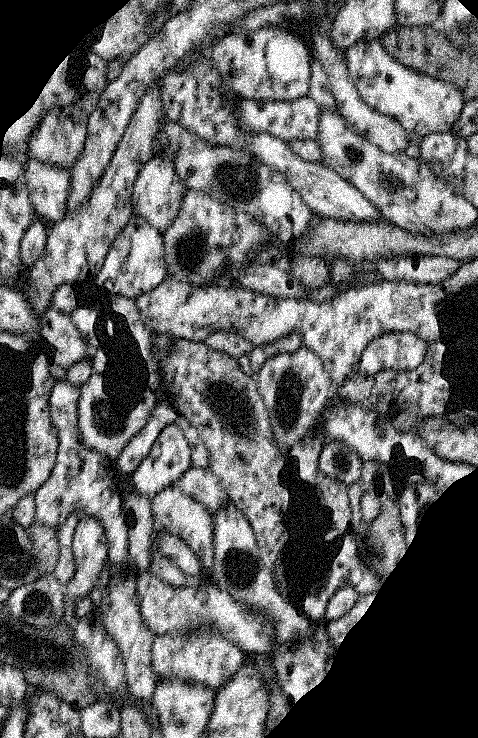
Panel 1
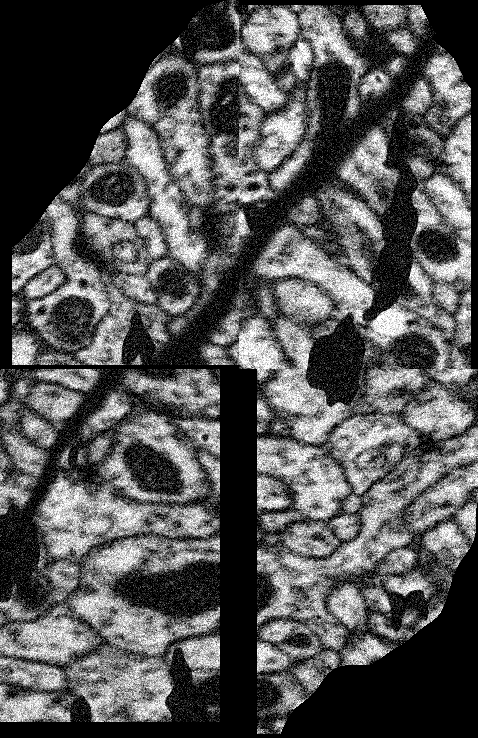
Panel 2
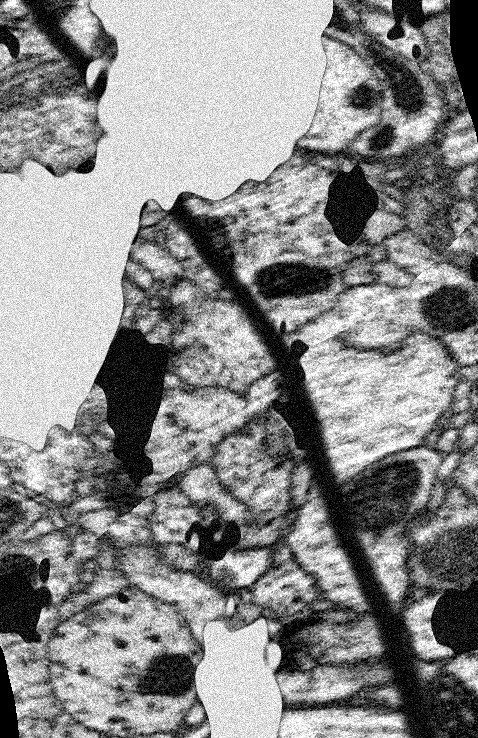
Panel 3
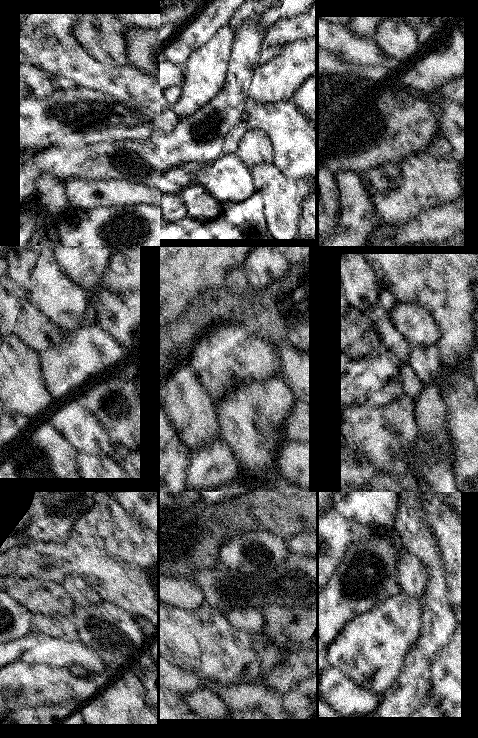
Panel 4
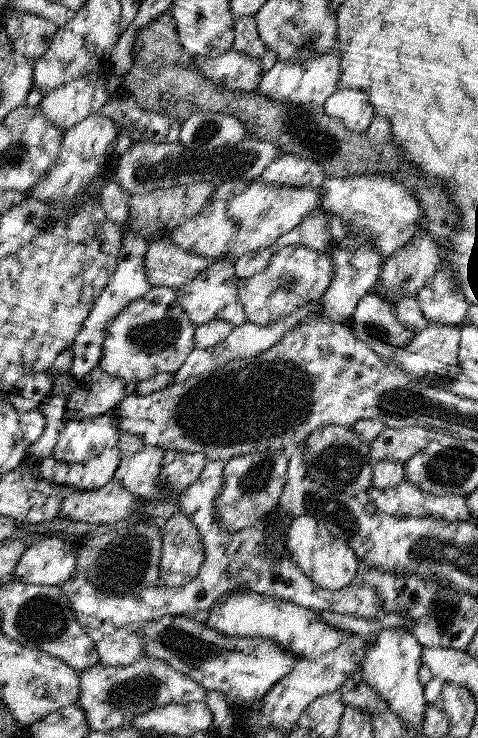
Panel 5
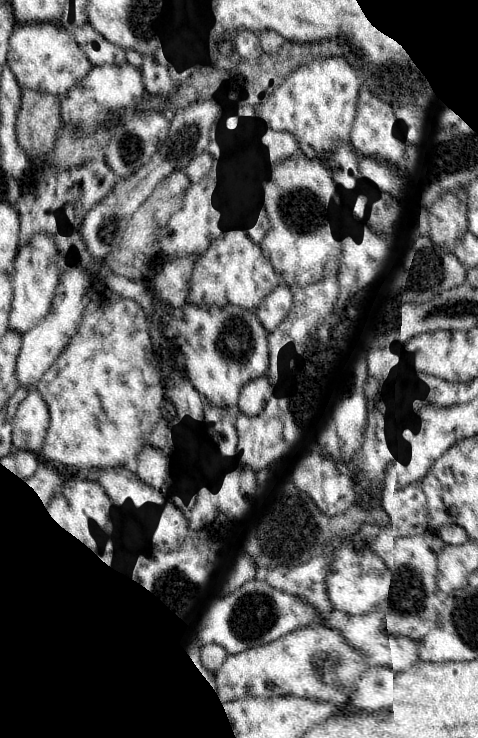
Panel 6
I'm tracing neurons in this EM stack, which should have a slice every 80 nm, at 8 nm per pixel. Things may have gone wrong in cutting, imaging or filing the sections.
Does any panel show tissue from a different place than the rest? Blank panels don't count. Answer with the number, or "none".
3

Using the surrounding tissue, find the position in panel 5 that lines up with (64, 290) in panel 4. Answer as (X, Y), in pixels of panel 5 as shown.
(48, 66)

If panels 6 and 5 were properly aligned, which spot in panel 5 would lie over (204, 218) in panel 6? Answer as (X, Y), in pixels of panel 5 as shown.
(209, 235)

